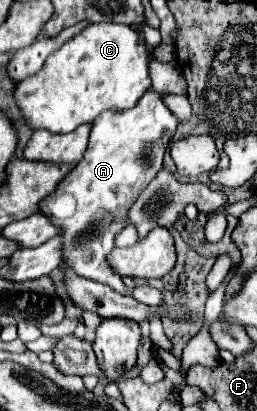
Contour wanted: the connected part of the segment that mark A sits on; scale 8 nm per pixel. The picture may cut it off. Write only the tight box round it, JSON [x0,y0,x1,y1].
[41,90,179,306]

